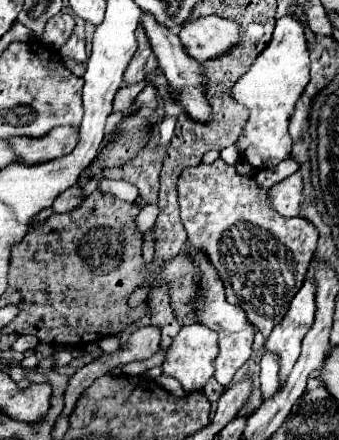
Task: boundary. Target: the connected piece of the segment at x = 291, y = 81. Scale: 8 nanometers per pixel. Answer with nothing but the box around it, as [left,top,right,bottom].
[231,17,309,169]

